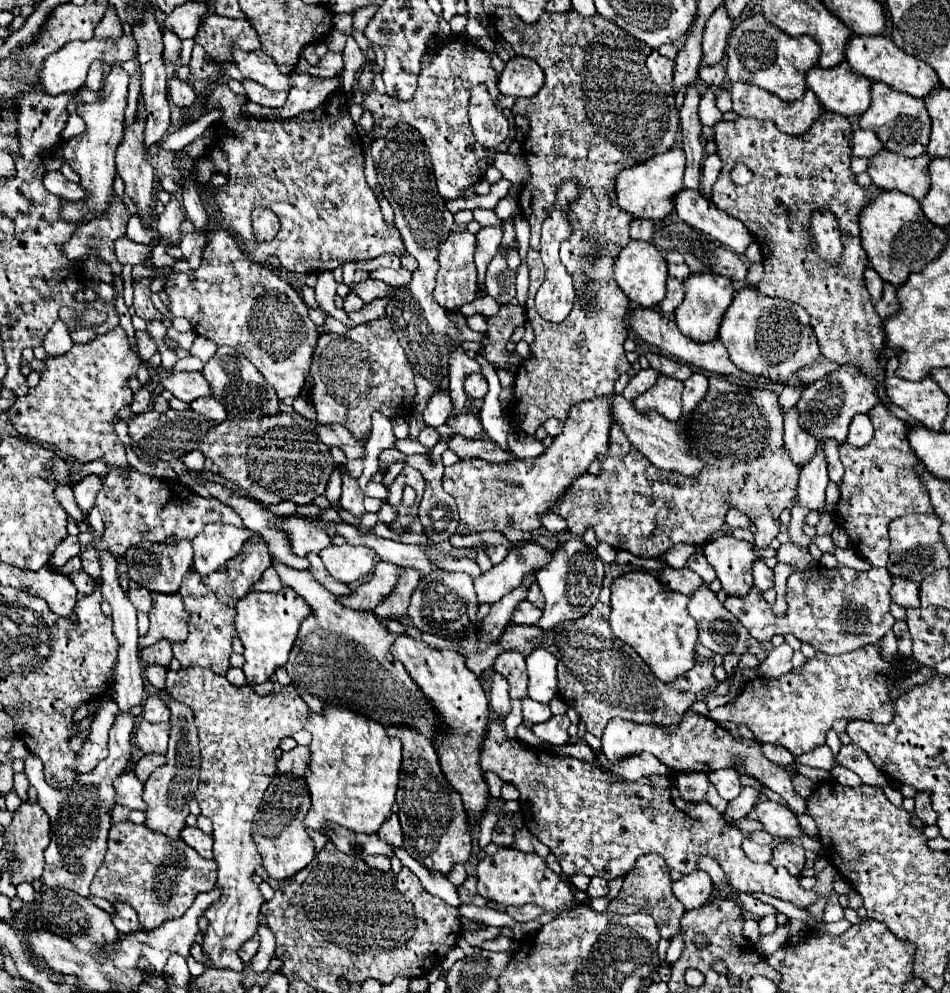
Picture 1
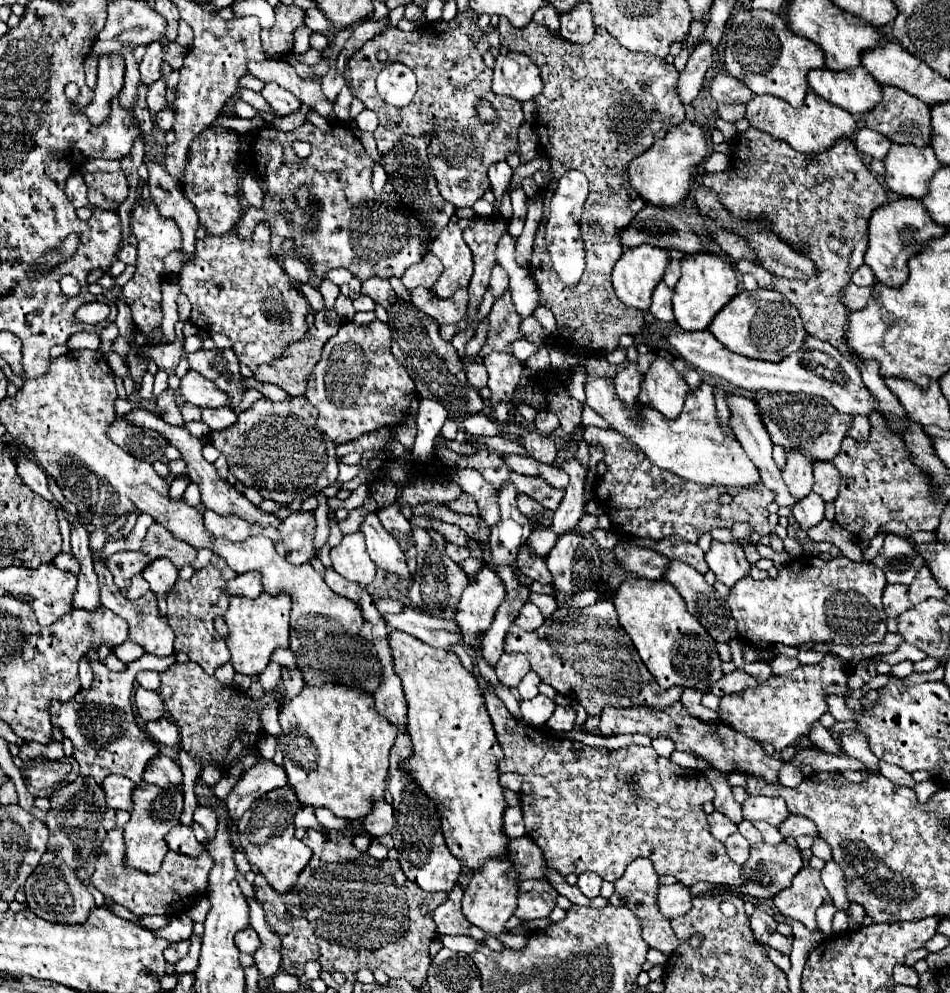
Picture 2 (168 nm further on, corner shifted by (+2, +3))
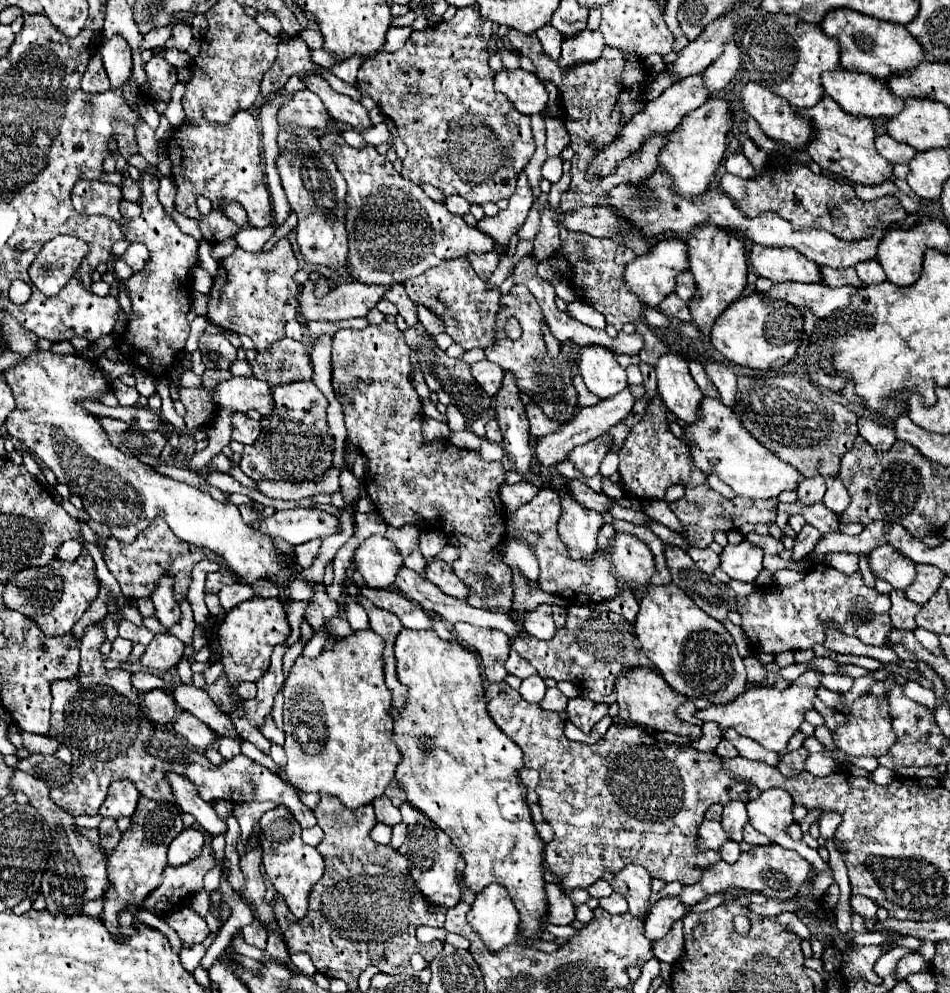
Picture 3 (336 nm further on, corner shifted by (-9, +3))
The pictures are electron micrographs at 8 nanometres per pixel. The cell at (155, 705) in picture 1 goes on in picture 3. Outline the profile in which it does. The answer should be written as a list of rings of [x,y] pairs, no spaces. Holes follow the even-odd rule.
[[[162,689],[148,691],[144,695],[144,703],[146,703],[146,709],[148,709],[152,721],[158,725],[166,725],[176,717],[176,711],[178,711],[176,701],[170,693],[166,693]]]

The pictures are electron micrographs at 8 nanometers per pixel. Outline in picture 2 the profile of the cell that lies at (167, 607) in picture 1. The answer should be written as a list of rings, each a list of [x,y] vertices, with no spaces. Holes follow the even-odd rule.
[[[93,551],[93,563],[95,563],[95,573],[99,575],[99,587],[101,587],[101,605],[105,609],[111,609],[115,615],[123,617],[129,623],[129,639],[137,645],[141,645],[145,649],[145,653],[157,655],[157,657],[167,657],[173,655],[173,641],[175,641],[175,633],[169,627],[169,623],[157,613],[157,599],[151,593],[145,593],[141,599],[137,601],[129,601],[125,597],[121,597],[121,593],[117,591],[111,571],[105,567],[105,557],[103,551]]]

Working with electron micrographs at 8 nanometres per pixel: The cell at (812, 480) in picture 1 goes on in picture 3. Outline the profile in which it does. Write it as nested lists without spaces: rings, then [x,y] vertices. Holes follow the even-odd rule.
[[[808,523],[802,527],[802,531],[798,533],[798,537],[796,537],[796,543],[794,543],[794,561],[798,561],[798,559],[804,559],[808,553],[812,553],[814,551],[814,547],[816,547],[816,543],[822,539],[822,533],[820,531],[816,531],[816,527],[810,527]]]

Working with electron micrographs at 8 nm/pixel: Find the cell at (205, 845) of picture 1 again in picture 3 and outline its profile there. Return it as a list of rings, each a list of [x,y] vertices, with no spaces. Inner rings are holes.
[[[184,829],[168,847],[168,865],[184,865],[202,855],[204,835],[198,829]]]

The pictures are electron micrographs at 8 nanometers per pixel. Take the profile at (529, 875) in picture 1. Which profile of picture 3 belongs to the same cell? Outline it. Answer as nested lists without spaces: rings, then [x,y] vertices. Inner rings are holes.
[[[492,883],[476,895],[468,921],[492,951],[500,951],[516,941],[520,913],[516,911],[506,887]]]

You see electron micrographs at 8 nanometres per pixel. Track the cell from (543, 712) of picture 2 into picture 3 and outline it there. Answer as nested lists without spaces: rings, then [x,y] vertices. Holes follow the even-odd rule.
[[[554,687],[554,689],[548,689],[548,691],[546,691],[544,699],[540,701],[540,707],[542,707],[544,711],[556,711],[556,713],[562,713],[562,711],[566,709],[566,703],[568,703],[568,699]]]

